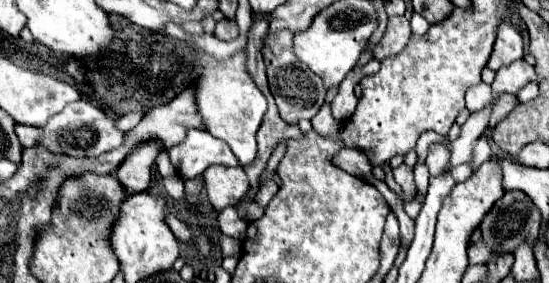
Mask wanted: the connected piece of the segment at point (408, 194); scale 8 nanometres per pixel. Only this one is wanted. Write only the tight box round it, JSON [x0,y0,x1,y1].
[393,165,417,203]

